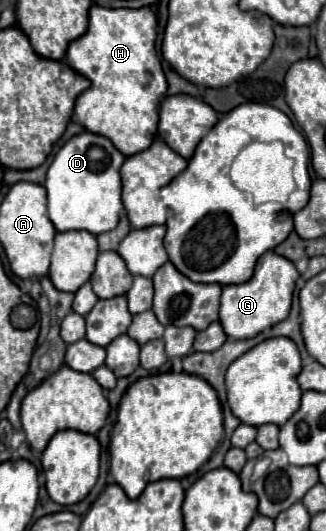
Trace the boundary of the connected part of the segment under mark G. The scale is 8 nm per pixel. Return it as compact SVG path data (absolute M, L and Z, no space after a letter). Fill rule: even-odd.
M268 251L256 263L254 277L242 285L226 285L222 289L220 301L220 325L224 333L232 339L250 339L262 333L266 327L272 327L284 321L292 307L292 293L298 279L298 271L292 261L286 257Z

